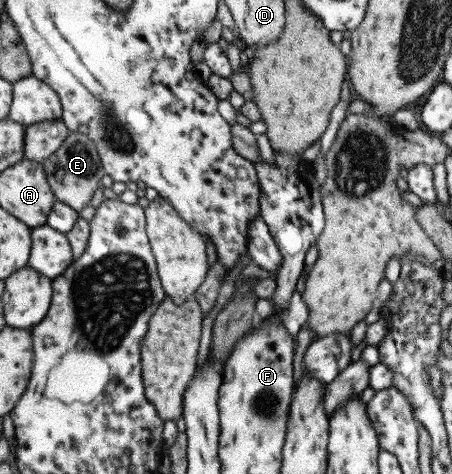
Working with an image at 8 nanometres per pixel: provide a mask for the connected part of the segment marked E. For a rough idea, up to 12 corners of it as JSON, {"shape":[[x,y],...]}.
{"shape":[[70,131],[41,162],[55,200],[90,205],[105,171],[95,143]]}

